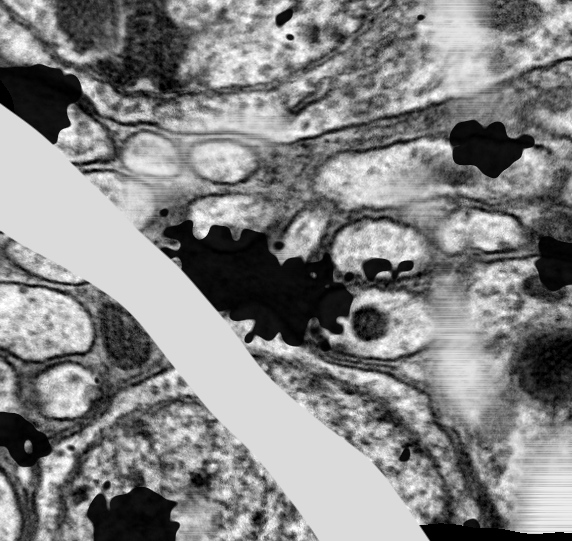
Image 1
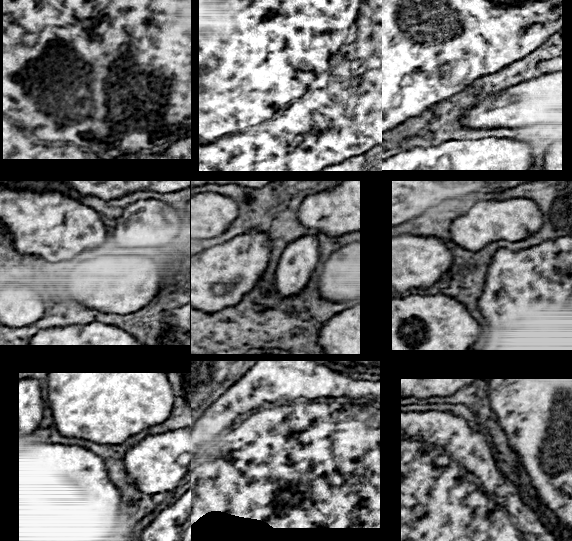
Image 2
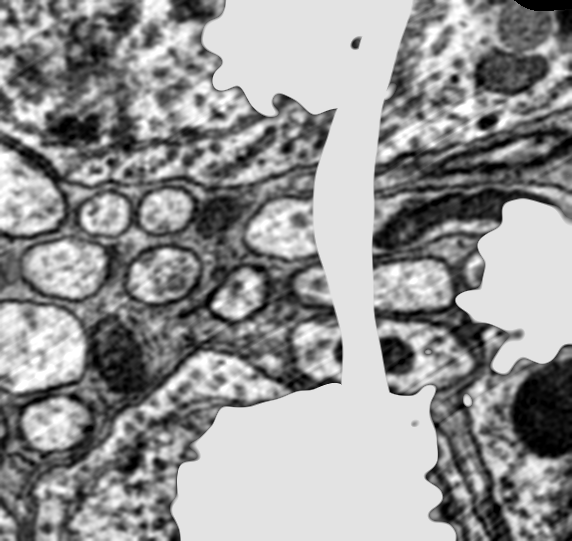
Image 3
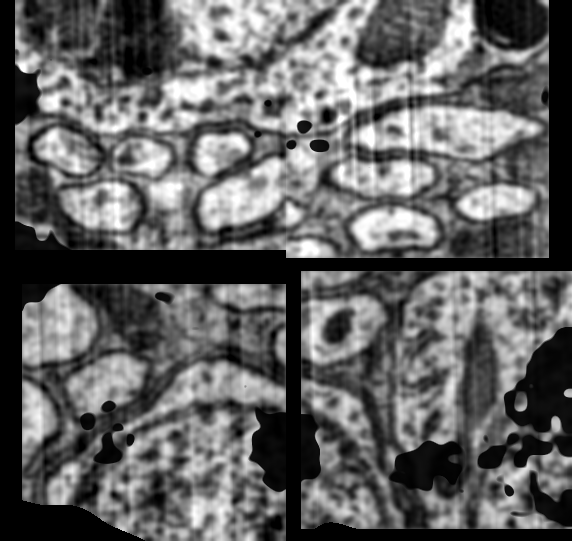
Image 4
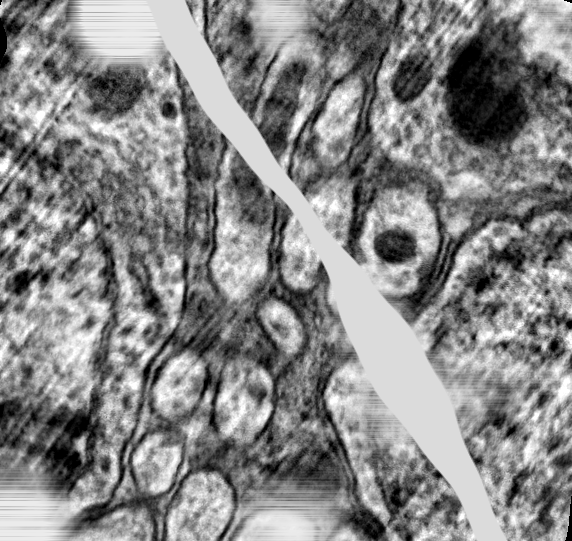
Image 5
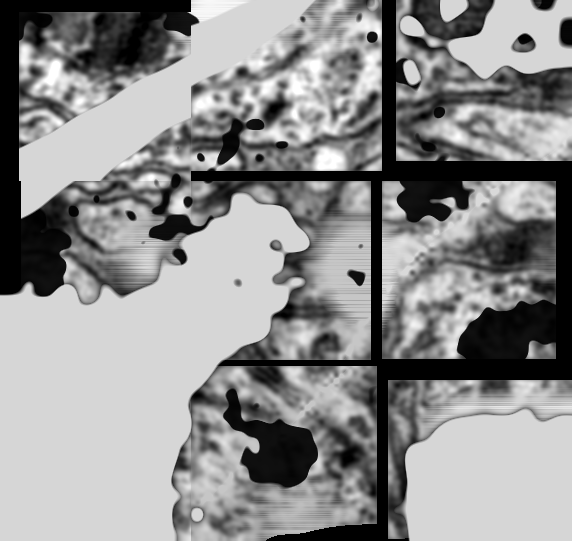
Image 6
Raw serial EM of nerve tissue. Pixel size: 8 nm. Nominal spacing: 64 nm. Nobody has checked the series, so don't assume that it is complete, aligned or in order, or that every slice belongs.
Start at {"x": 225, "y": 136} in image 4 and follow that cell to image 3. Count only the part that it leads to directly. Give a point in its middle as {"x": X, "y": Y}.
{"x": 161, "y": 212}

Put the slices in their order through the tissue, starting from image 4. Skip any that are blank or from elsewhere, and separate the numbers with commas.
4, 6, 2, 1, 5, 3

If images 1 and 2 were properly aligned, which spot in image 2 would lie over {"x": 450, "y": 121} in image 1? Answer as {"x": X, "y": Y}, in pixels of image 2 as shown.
{"x": 420, "y": 135}

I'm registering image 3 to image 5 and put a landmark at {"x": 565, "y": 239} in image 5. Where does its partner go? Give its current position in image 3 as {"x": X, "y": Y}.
{"x": 445, "y": 509}

